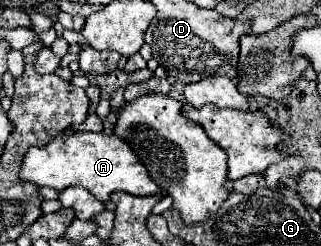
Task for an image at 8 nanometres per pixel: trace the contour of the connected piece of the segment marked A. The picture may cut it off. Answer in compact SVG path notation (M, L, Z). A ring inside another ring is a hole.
M87 131L63 133L43 147L31 147L23 157L19 179L21 183L51 187L55 191L63 191L67 187L83 187L103 203L109 201L113 191L125 191L131 195L159 193L159 187L125 141L113 135L109 137L103 133Z

